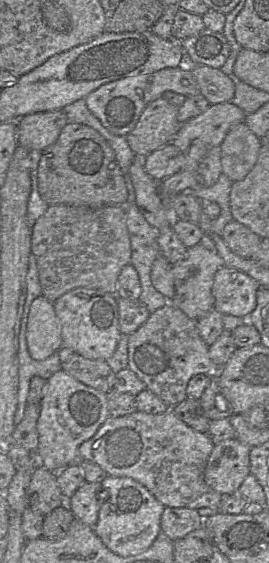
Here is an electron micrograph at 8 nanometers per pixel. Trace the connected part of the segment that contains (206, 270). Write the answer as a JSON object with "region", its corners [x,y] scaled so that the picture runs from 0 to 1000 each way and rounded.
{"region":[[[743,432],[695,440],[680,462],[639,469],[636,483],[643,488],[651,522],[628,535],[628,540],[665,547],[703,565],[740,568],[758,560],[796,549],[796,528],[788,508],[796,488],[829,471],[822,456],[788,444],[770,442]]]}

